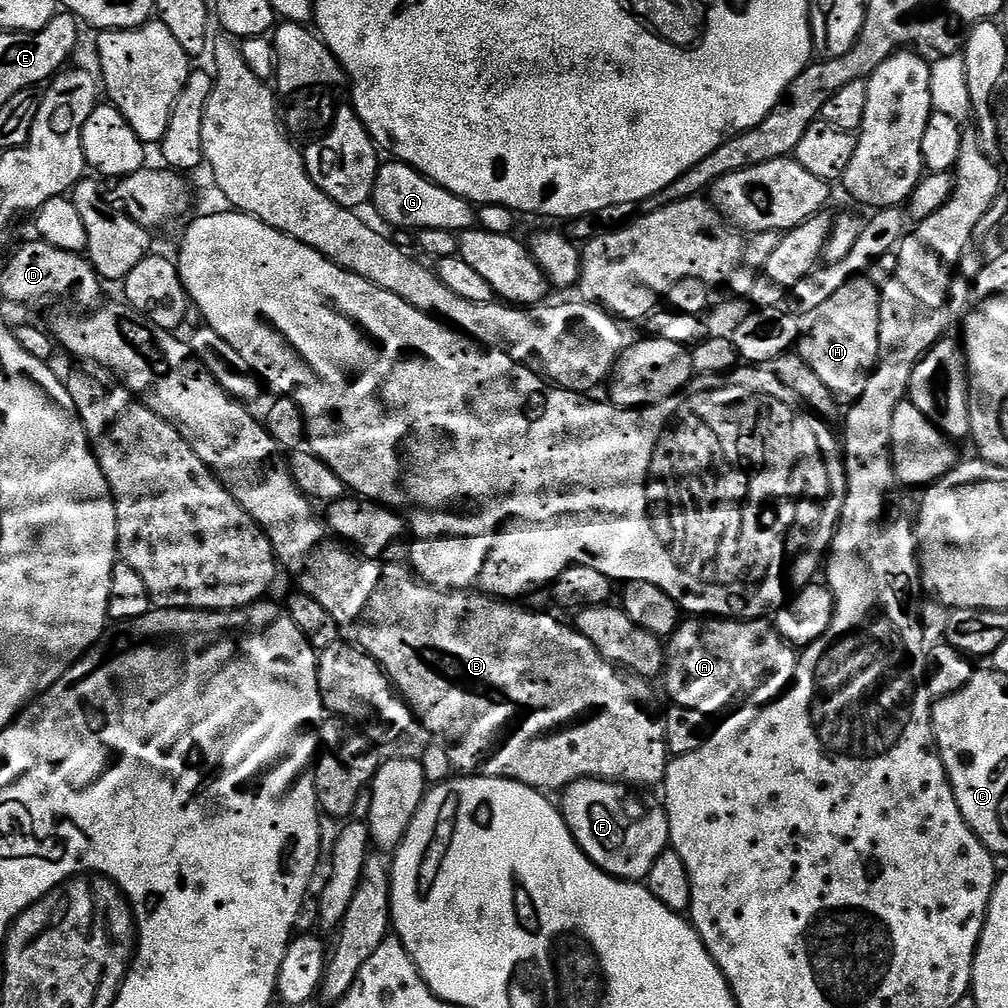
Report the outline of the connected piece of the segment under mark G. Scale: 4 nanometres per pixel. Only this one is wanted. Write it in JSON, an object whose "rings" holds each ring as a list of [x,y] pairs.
{"rings":[[[381,163],[376,172],[371,204],[380,211],[382,218],[387,220],[393,229],[433,228],[459,234],[468,231],[477,223],[477,209],[469,201],[446,191],[432,180],[427,180],[409,164],[391,163]]]}

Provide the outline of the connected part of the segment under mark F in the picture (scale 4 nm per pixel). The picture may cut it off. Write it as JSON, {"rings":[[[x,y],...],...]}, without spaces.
{"rings":[[[575,780],[563,789],[558,807],[576,845],[596,867],[618,880],[644,882],[650,866],[658,862],[658,854],[669,847],[668,816],[663,803],[640,801],[632,792],[635,791],[629,785],[611,780]]]}

